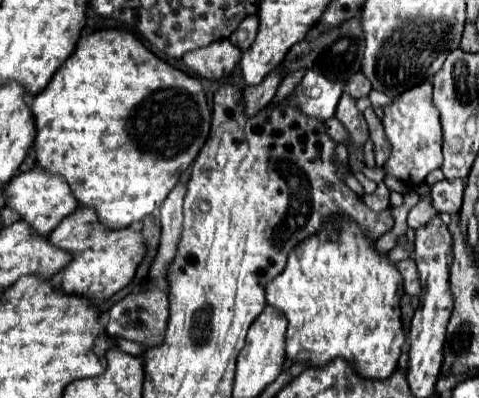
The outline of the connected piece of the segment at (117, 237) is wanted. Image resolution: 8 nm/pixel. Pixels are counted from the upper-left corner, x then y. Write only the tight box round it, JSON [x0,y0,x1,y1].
[49,209,145,301]

